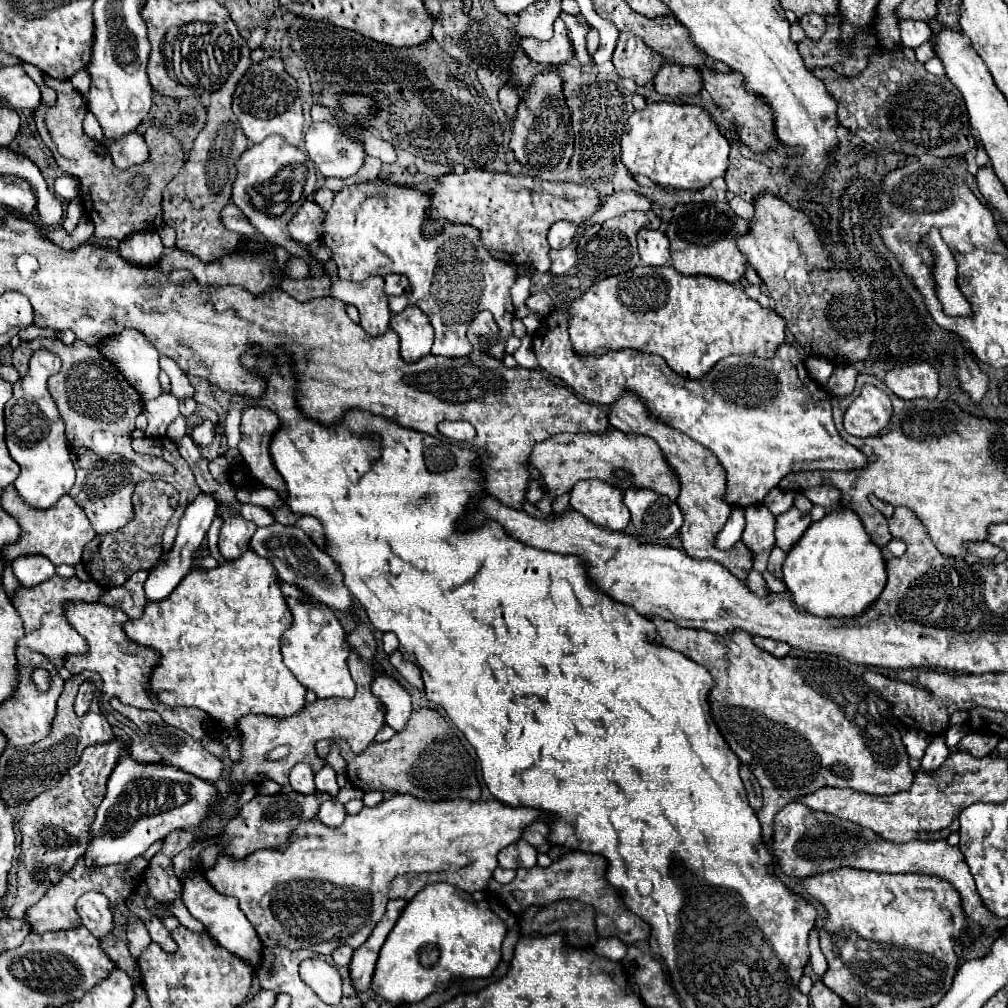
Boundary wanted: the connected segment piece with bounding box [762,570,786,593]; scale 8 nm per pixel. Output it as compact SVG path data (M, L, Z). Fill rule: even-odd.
M767 570L763 572L762 575L767 583L767 587L770 592L781 593L786 591L786 585L782 580L775 578Z

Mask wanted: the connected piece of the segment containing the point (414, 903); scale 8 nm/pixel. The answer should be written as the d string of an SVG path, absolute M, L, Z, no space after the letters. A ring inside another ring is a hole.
M428 884L416 894L388 934L372 976L372 990L378 998L392 1004L414 1004L428 994L438 992L456 978L488 978L500 962L500 946L506 936L506 924L488 908L488 902L474 902L468 894L450 884Z

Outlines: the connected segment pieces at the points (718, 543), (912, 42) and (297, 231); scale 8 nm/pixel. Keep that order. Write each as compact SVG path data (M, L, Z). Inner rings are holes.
M732 510L732 516L728 518L724 528L714 538L714 548L718 548L718 550L732 548L740 540L742 530L744 530L744 514L742 514L742 510Z
M902 20L900 22L900 36L906 48L918 48L930 38L930 26L922 20Z
M306 200L300 212L292 218L288 226L290 236L302 244L312 244L316 240L322 240L324 238L324 218L326 218L326 212L314 200Z

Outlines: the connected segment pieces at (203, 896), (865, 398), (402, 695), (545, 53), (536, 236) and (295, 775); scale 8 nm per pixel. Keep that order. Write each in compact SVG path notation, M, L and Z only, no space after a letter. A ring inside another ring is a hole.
M190 872L184 878L184 892L182 892L182 902L188 908L188 912L198 918L206 930L220 942L220 946L224 946L228 952L242 956L242 960L246 960L246 964L256 966L256 960L260 960L260 938L256 936L256 930L252 928L252 924L246 920L244 912L238 906L238 900L220 892L206 892L206 890L214 890L208 880L204 878L204 874L200 872Z
M866 384L860 396L844 414L844 428L852 436L870 438L880 434L892 418L890 398L872 384Z
M380 672L374 674L372 690L386 706L386 724L396 732L404 730L408 724L408 716L412 712L410 694L394 678Z
M558 18L554 24L554 36L548 42L536 40L536 38L522 38L520 40L522 50L528 54L530 60L542 62L542 64L564 64L574 56L574 46L568 38L568 32L564 28L564 22Z
M466 170L464 174L446 174L438 178L440 188L432 192L434 226L424 228L426 236L440 232L444 222L462 222L480 228L484 246L494 258L516 266L534 266L538 272L550 272L550 244L546 234L554 222L568 220L578 226L600 210L602 196L582 184L546 182L530 176L512 176L488 170Z
M296 764L290 772L290 786L298 794L314 794L314 772L308 764Z

